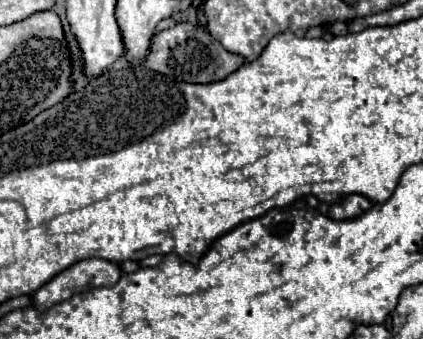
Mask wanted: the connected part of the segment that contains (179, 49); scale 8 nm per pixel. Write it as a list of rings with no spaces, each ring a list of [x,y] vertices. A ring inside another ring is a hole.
[[[180,22],[174,28],[162,30],[152,38],[152,50],[146,56],[146,66],[154,72],[160,72],[164,76],[170,76],[178,82],[190,82],[190,84],[212,84],[220,82],[226,76],[230,76],[234,70],[238,70],[246,60],[238,54],[232,54],[224,50],[224,46],[214,40],[206,28],[192,26],[188,22]]]

